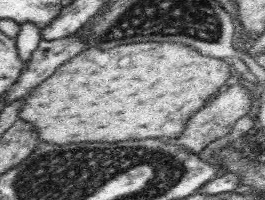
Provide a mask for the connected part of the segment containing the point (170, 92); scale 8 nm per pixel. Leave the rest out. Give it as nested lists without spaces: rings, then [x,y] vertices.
[[[131,43],[115,49],[87,49],[63,63],[47,81],[43,81],[19,111],[19,119],[29,121],[39,131],[39,139],[55,145],[75,141],[131,141],[179,137],[189,117],[197,113],[205,101],[221,87],[237,77],[228,59],[211,59],[181,43]]]

